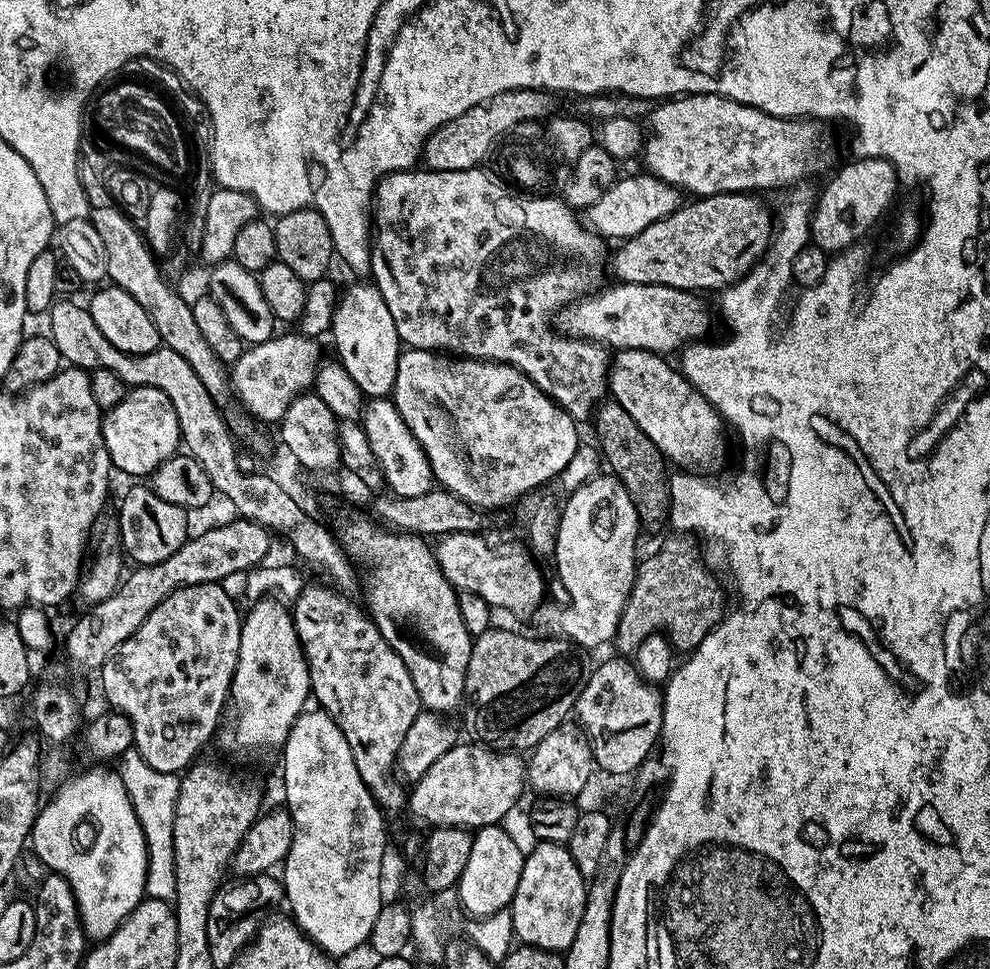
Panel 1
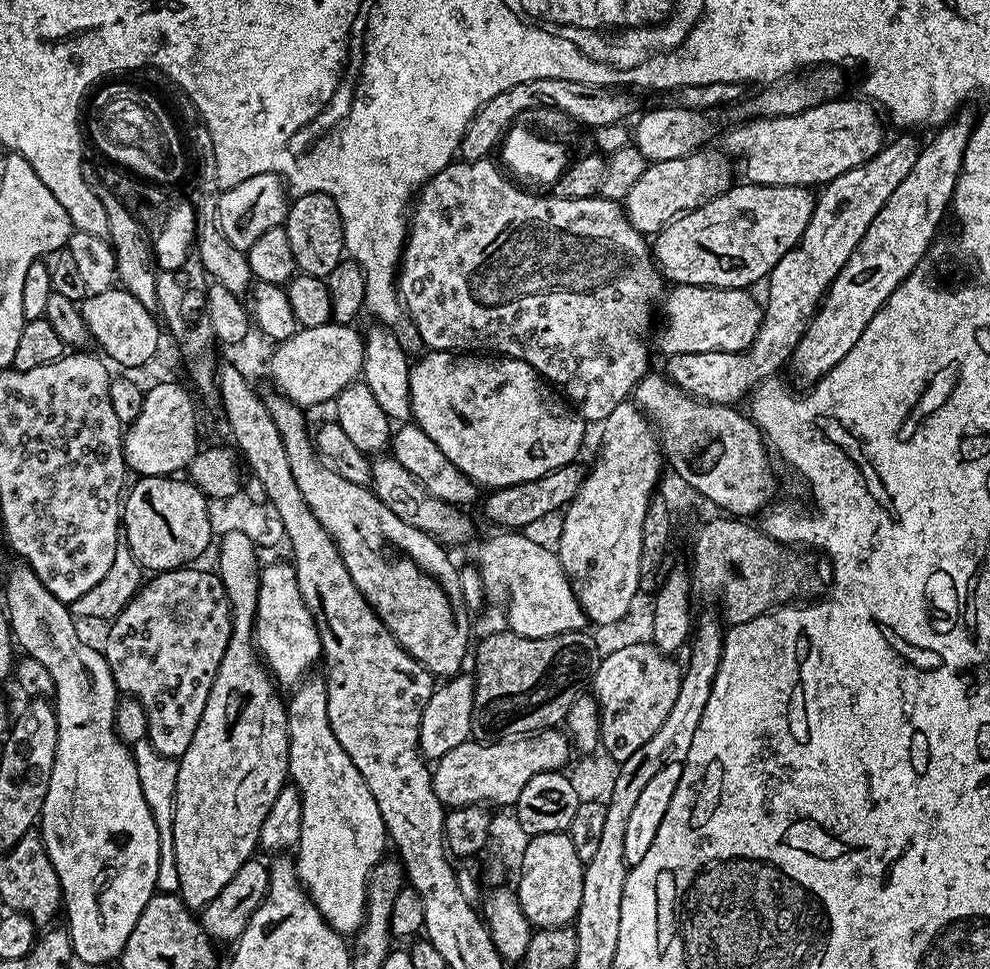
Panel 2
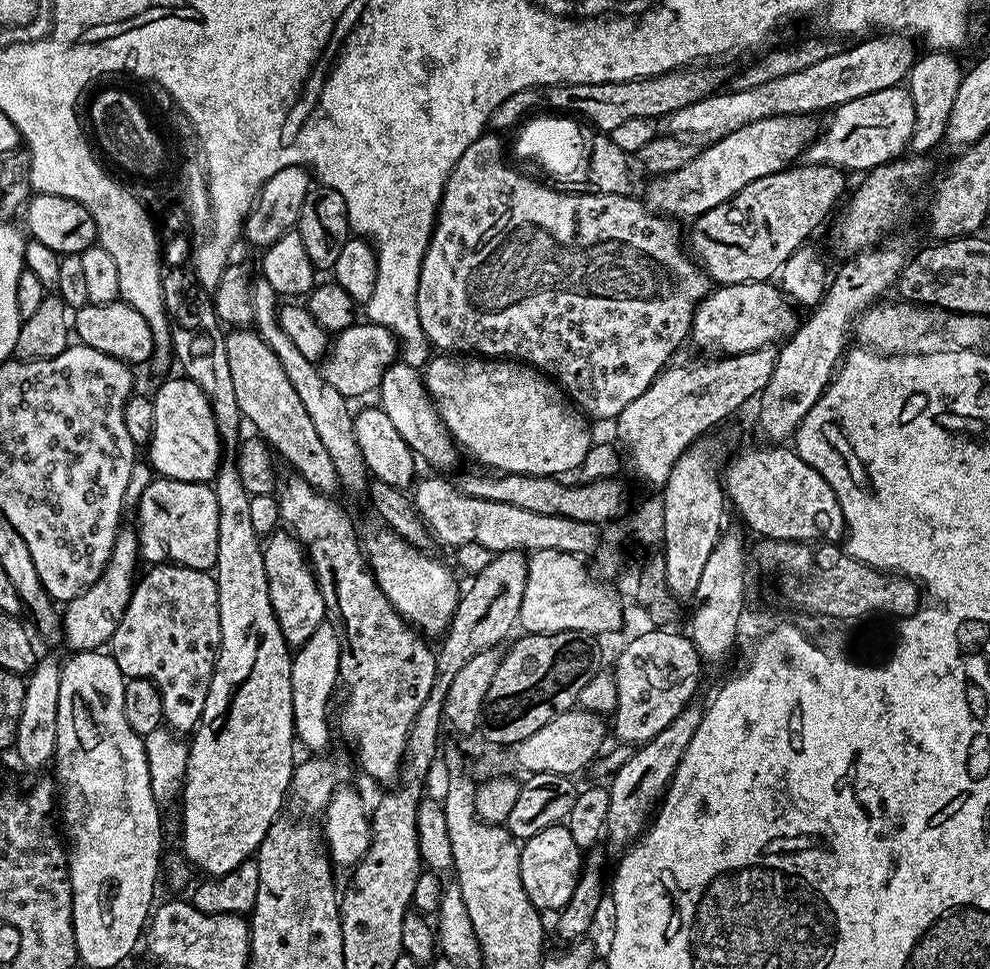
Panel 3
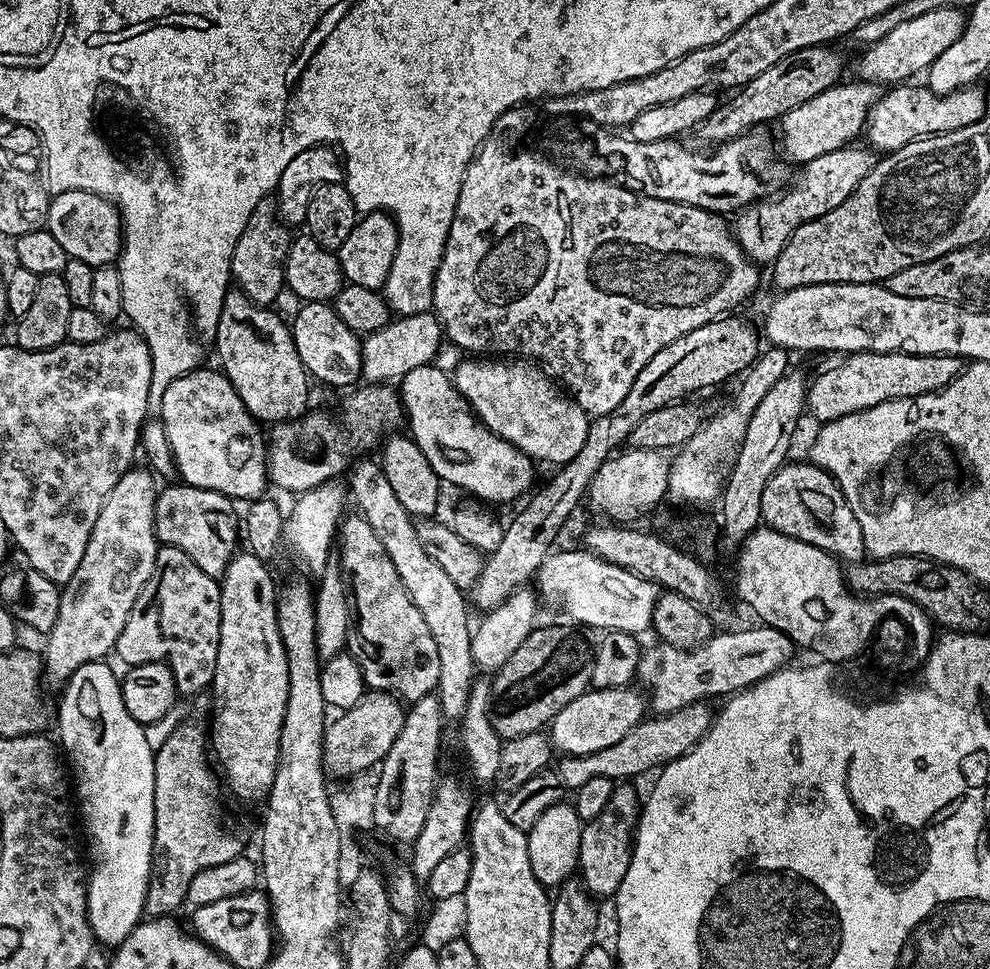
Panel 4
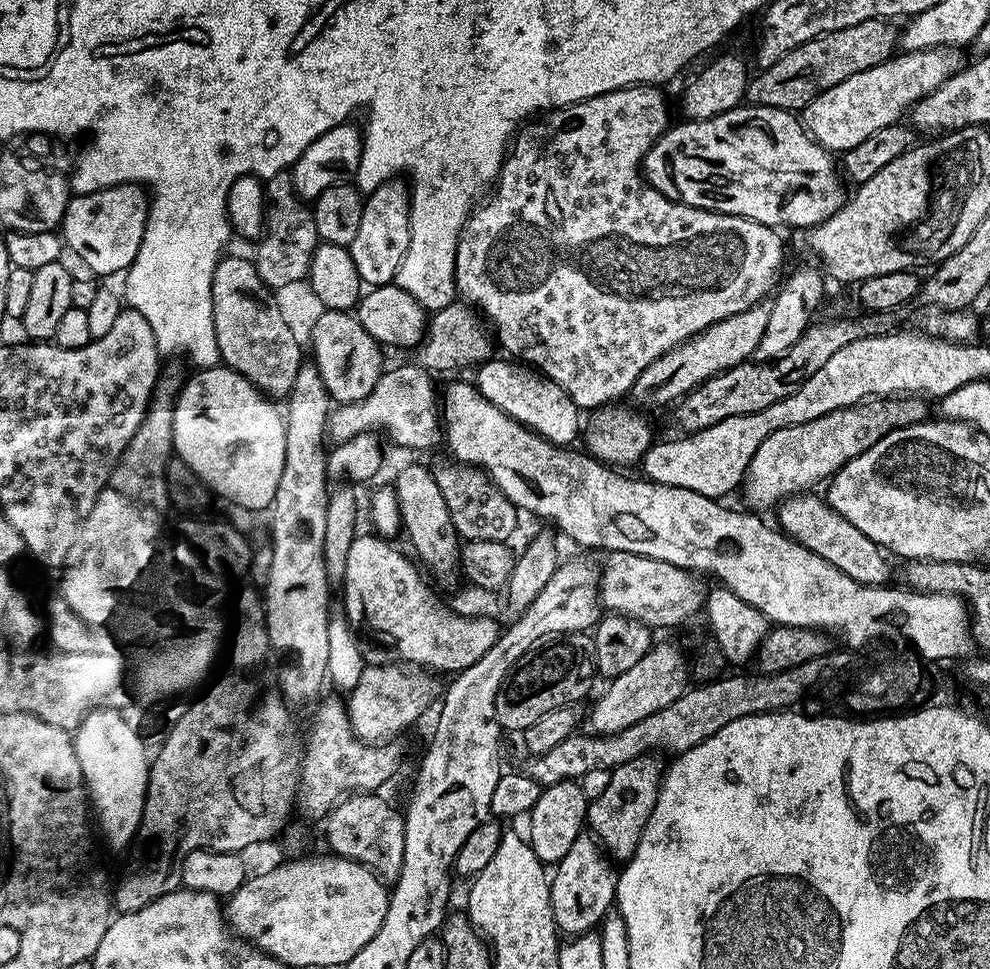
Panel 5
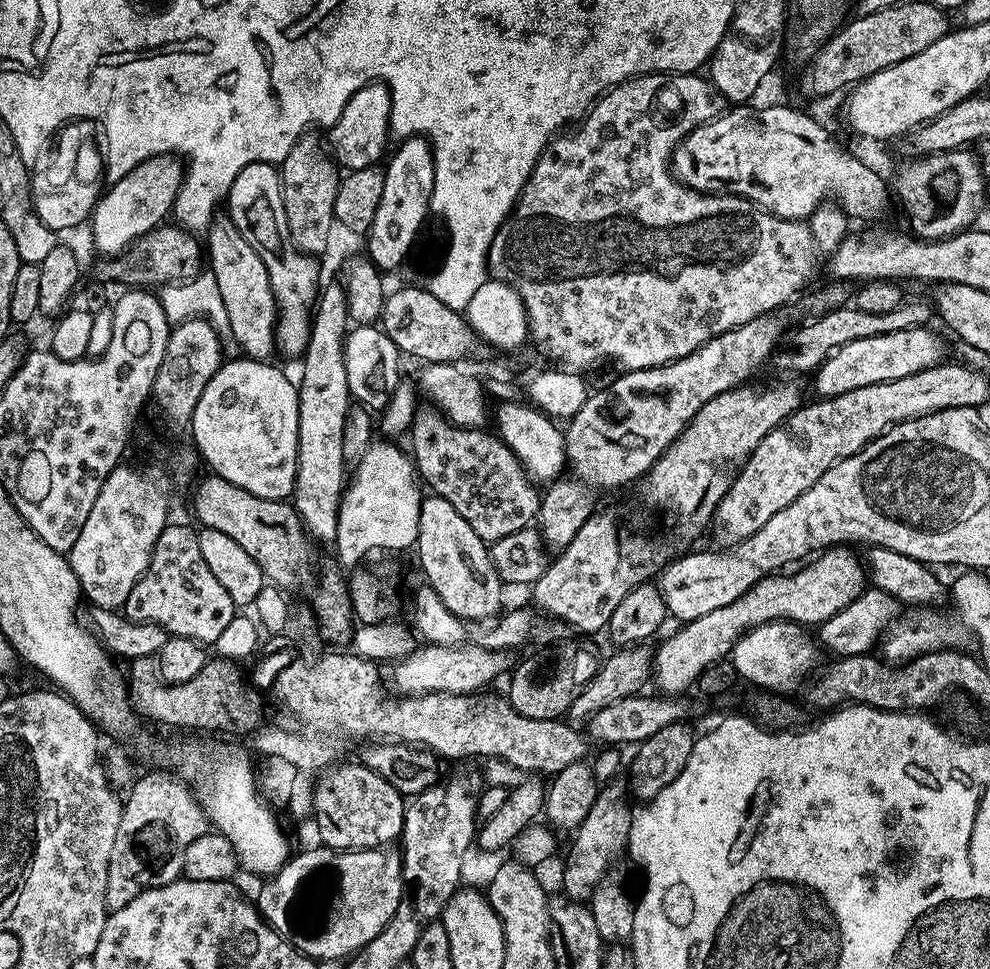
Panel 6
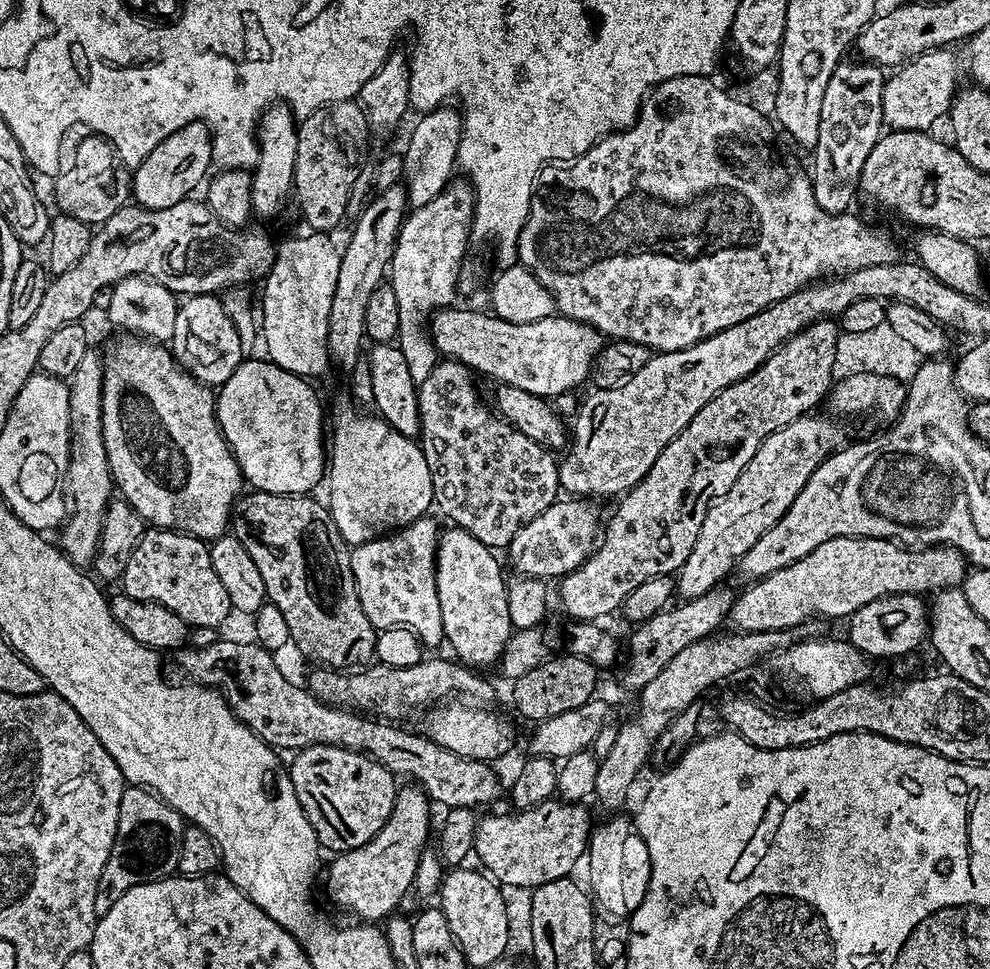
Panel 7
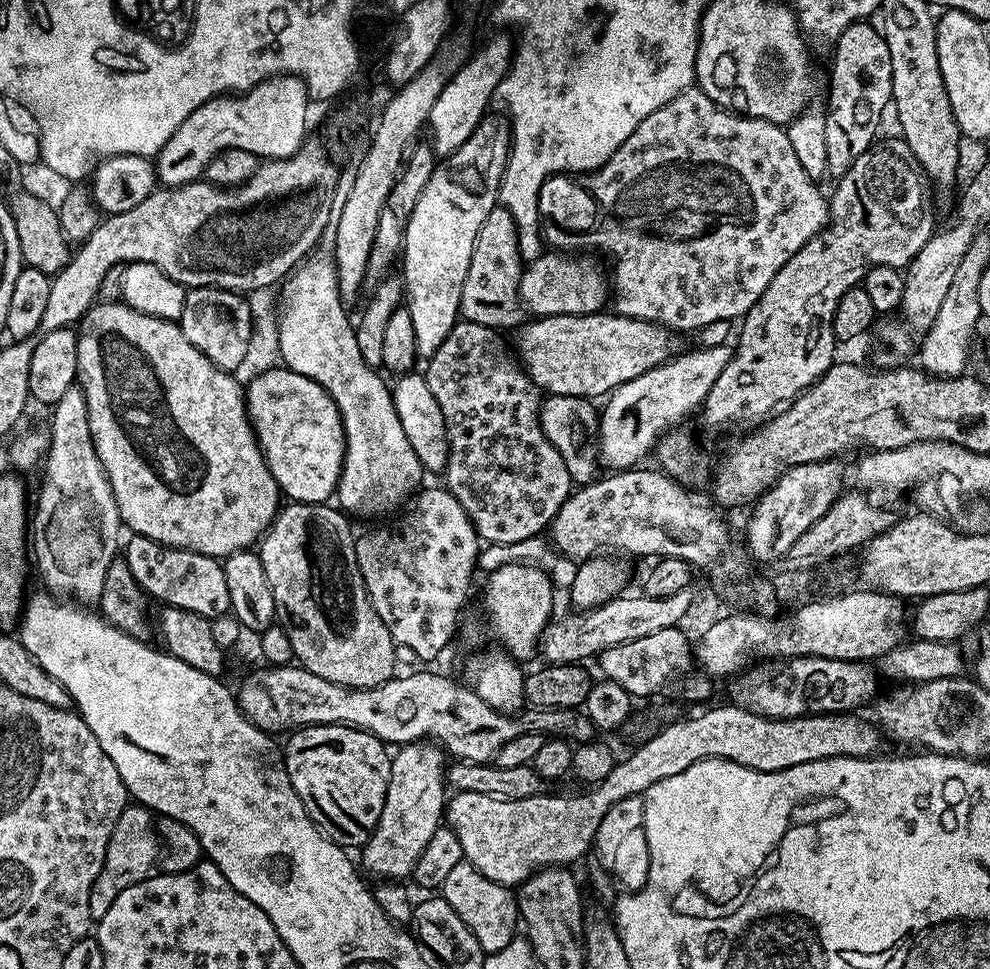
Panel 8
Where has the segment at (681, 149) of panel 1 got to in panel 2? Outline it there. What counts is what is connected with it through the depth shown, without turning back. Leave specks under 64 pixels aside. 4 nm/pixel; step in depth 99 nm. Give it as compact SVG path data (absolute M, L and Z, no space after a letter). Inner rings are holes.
M864 98L844 99L826 100L793 116L745 119L745 124L725 134L723 151L734 158L739 175L749 184L799 188L829 184L838 174L874 158L886 143L877 105Z

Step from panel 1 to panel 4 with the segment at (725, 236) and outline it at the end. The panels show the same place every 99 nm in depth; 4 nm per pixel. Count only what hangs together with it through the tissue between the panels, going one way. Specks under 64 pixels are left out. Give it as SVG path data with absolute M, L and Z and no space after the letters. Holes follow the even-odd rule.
M856 147L830 150L830 154L822 154L806 162L797 171L800 173L792 185L781 196L776 196L773 200L761 198L755 204L747 205L735 217L737 220L734 223L734 235L749 260L760 266L771 265L794 234L794 230L798 230L798 226L816 220L822 214L830 214L834 206L842 206L842 202L846 202L846 198L854 194L858 182L862 182L862 178L870 174L878 159L877 153L871 147Z

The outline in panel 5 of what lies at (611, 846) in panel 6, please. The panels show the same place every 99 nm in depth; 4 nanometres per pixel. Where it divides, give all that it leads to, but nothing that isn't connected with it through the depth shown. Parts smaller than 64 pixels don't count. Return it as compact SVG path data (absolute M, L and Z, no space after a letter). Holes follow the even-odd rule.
M581 834L566 850L564 857L554 865L548 889L554 922L565 937L580 936L593 931L613 911L616 902L618 868L606 855L603 847L591 835Z

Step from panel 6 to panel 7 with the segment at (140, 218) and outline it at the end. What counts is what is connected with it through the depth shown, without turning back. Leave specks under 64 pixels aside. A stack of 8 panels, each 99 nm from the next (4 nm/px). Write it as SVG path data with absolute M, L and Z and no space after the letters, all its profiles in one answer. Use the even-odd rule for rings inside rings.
M195 120L162 138L143 162L135 165L131 195L141 208L169 208L180 200L189 199L195 193L192 191L205 183L208 167L211 169L213 164L210 129L203 120Z

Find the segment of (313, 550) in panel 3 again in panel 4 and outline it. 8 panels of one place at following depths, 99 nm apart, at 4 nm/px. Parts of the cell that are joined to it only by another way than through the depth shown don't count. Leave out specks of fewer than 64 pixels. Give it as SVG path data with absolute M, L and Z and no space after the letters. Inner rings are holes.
M348 514L338 528L338 550L339 546L338 567L348 585L348 609L352 614L346 648L361 668L365 685L377 692L391 692L404 702L435 693L440 682L438 646L434 646L434 638L430 638L430 629L422 614L418 614L418 606L414 606L406 586L402 586L398 570L394 570L394 562L390 562L390 554L386 554L382 542L378 542L378 534L370 530L370 522L366 522L363 516Z

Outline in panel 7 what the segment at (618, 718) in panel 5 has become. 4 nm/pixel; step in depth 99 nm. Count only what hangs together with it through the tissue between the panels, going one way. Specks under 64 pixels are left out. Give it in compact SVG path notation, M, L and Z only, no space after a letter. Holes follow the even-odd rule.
M839 536L822 542L806 558L749 583L752 585L737 595L730 624L738 632L796 630L811 616L850 618L866 602L874 602L874 598L903 592L935 594L942 588L960 588L969 571L969 561L956 548L915 548L873 536Z

